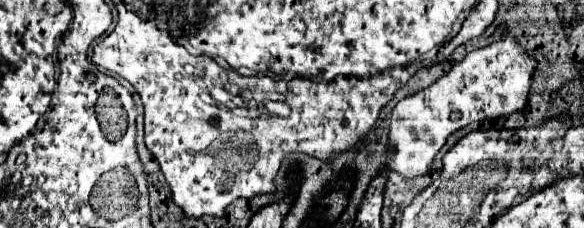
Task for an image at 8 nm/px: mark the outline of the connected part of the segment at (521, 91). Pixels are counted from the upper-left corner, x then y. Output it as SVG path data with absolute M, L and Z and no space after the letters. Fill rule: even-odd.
M510 37L500 43L468 53L434 85L416 95L404 97L394 107L390 123L390 141L386 151L388 169L410 179L426 175L436 153L442 149L444 141L454 131L470 123L496 119L500 115L520 111L526 105L534 69L536 61L522 51L516 39ZM452 111L460 111L462 119L450 121Z

